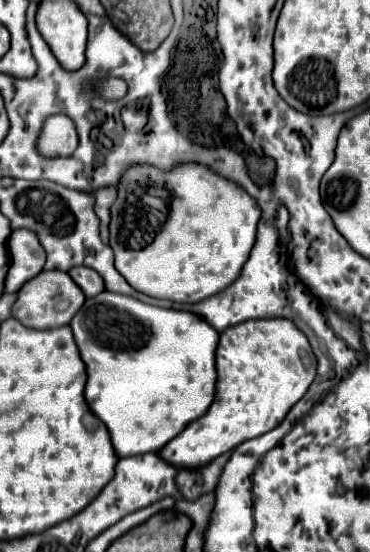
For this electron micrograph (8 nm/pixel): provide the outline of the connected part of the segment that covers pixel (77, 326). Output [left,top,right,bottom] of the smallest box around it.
[71,291,219,457]

